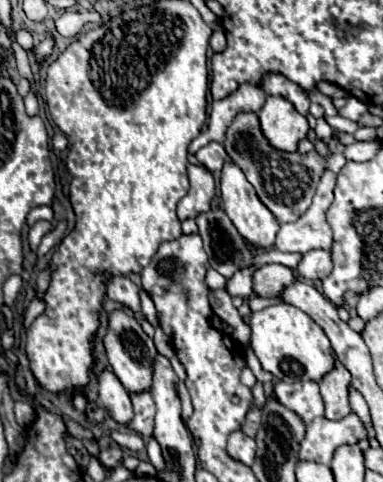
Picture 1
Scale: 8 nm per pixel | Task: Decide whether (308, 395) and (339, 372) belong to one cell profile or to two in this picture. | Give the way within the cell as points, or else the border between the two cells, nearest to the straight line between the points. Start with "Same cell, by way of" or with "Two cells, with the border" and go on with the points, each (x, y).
Two cells, with the border (318, 383), (325, 405), (325, 416), (329, 420), (340, 420), (342, 417), (347, 417), (351, 412)

